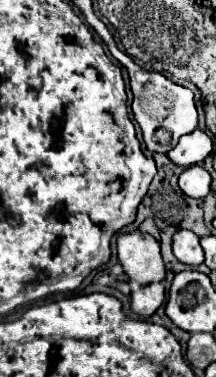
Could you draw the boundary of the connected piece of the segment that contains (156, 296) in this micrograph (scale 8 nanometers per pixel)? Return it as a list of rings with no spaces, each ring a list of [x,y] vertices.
[[[164,282],[150,284],[150,286],[144,286],[144,288],[138,288],[132,292],[130,308],[140,318],[148,318],[162,306],[164,298],[166,298],[164,296]]]

